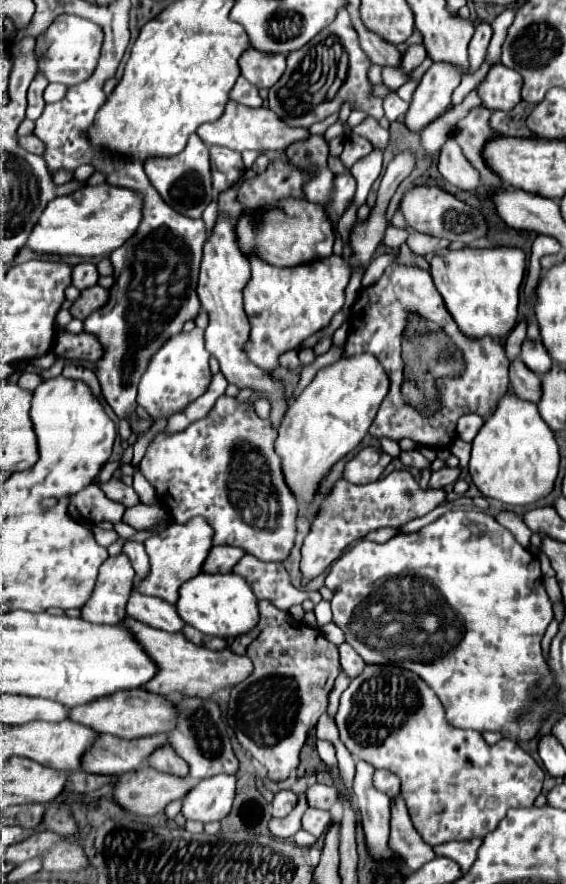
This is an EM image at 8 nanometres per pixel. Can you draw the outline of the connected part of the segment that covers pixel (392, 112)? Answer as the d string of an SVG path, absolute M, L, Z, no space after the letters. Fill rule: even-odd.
M390 91L390 95L384 99L384 111L386 111L386 119L392 123L396 121L398 115L408 111L408 103L404 103L394 91Z

